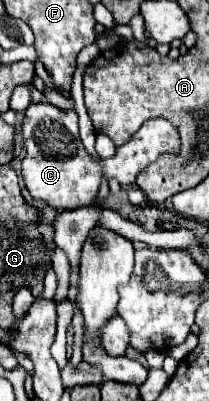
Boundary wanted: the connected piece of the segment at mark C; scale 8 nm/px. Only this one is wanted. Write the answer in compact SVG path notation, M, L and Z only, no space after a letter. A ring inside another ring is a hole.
M32 103L26 109L22 123L22 137L26 147L26 157L22 159L22 177L30 195L38 201L48 203L54 209L74 209L80 205L90 205L96 201L102 181L118 179L122 187L132 185L136 175L154 163L162 153L178 153L180 137L178 129L170 125L164 117L146 121L134 137L116 149L112 159L94 161L84 149L78 133L78 115L74 111L60 111L48 103Z

